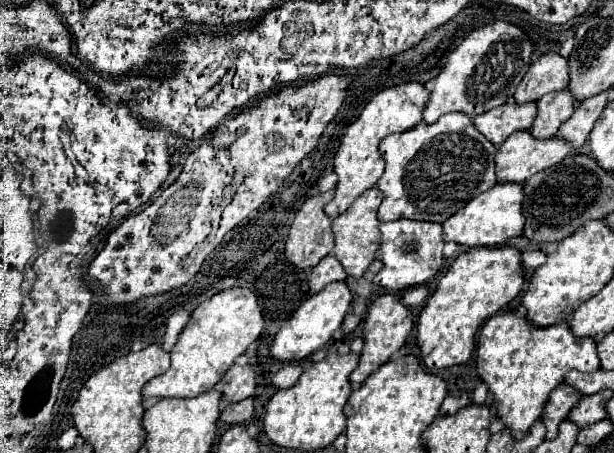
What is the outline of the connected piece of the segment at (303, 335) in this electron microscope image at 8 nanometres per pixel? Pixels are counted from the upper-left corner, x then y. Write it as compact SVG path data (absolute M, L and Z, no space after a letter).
M344 281L330 283L320 293L308 297L296 309L296 313L282 325L282 329L274 337L270 355L280 359L280 361L300 361L300 359L312 355L316 349L324 347L332 339L332 335L342 327L342 321L350 309L350 305L352 305L350 287Z

